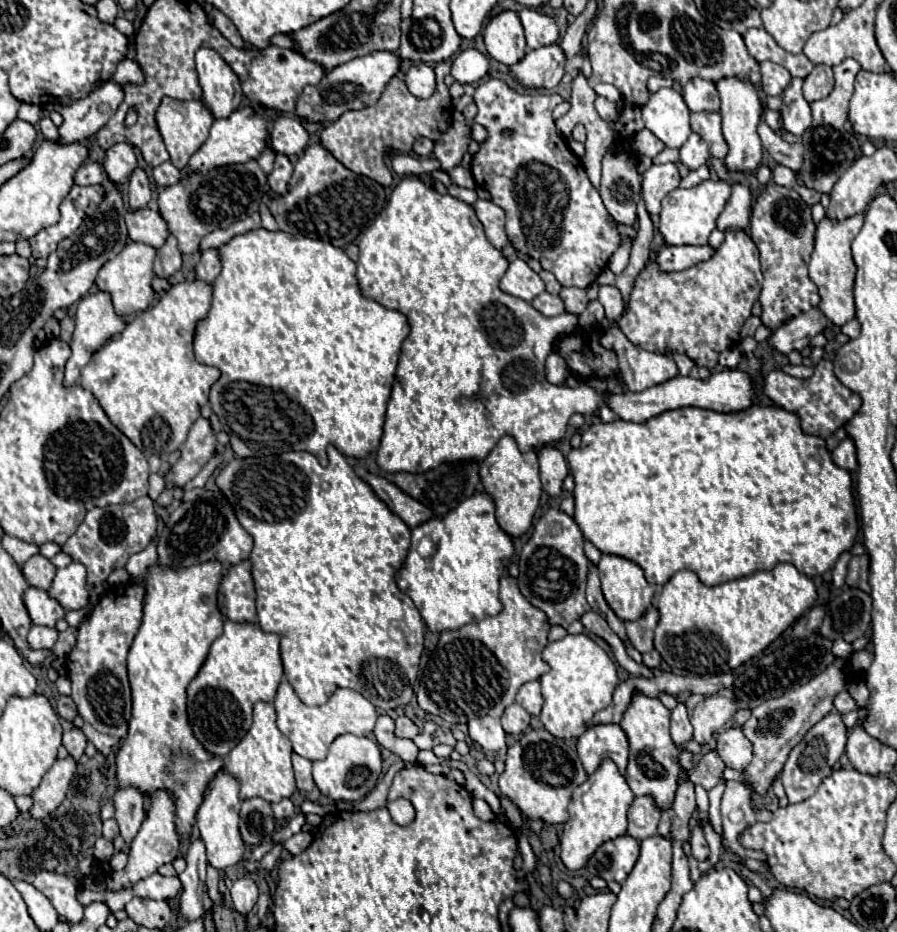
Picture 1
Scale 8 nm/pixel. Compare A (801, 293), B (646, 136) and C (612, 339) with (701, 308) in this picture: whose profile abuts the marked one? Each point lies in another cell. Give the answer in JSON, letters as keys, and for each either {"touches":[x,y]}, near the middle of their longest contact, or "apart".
{"A":{"touches":[759,262]},"B":"apart","C":{"touches":[637,344]}}

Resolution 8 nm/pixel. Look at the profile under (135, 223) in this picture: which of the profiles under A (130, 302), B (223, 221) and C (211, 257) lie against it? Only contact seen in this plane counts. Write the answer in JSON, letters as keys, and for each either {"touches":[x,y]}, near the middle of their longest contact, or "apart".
{"A":{"touches":[144,242]},"B":{"touches":[164,220]},"C":"apart"}

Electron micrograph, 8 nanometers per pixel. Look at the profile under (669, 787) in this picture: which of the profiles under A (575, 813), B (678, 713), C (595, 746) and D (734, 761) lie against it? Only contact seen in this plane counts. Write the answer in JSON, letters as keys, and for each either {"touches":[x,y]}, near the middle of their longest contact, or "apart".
{"A":{"touches":[629,786]},"B":{"touches":[669,730]},"C":{"touches":[627,745]},"D":"apart"}

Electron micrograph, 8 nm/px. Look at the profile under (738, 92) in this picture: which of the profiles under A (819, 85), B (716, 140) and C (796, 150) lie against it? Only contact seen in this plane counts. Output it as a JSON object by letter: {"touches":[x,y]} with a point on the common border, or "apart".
{"A":"apart","B":{"touches":[723,134]},"C":{"touches":[760,137]}}

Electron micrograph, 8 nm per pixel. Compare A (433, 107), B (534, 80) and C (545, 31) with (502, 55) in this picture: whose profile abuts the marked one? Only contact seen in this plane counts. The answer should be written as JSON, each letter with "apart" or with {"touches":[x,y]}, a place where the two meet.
{"A":"apart","B":{"touches":[520,59]},"C":{"touches":[523,30]}}

